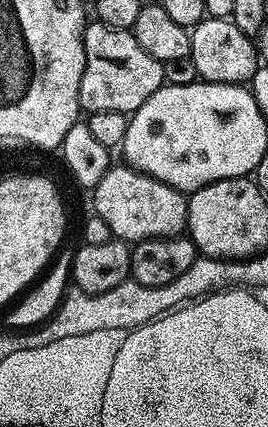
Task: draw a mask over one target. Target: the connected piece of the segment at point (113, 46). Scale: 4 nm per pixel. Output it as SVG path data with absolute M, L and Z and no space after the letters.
M97 22L87 23L82 34L82 46L84 48L84 72L80 78L78 106L83 113L116 110L132 114L157 88L163 87L163 61L152 58L152 54L145 52L140 42L136 42L133 31L124 28L109 28Z

